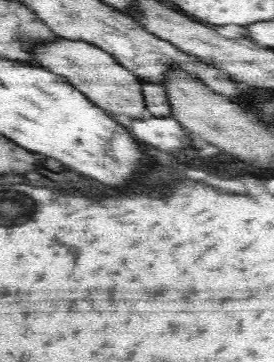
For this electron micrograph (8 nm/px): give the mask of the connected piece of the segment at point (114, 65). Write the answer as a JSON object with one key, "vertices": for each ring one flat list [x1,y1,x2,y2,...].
{"vertices":[[60,38,47,44,37,44,31,48,37,64,57,75,64,76,69,84,79,89,95,105,101,107,108,115,123,121,131,118,149,118,145,109,141,79,129,69,123,67,117,59,98,46,83,40]]}

